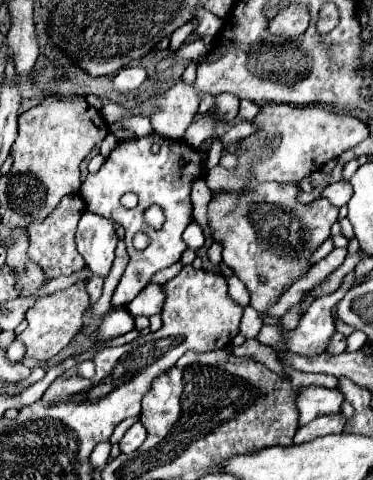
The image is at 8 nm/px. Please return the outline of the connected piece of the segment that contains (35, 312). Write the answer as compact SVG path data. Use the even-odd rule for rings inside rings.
M71 285L65 291L53 293L49 297L41 297L27 313L25 319L29 321L29 327L17 335L17 341L25 345L25 357L37 359L37 361L49 361L55 357L75 333L81 329L81 317L85 309L89 307L89 295L87 291L81 291L81 285Z

